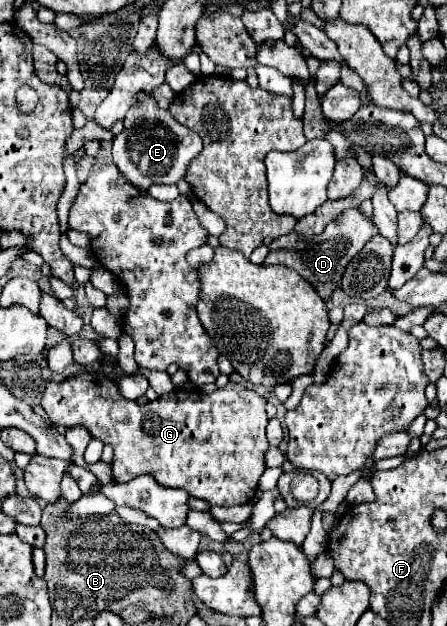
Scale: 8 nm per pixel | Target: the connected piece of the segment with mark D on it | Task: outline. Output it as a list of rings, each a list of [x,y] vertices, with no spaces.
[[[351,209],[351,211],[345,211],[343,215],[339,215],[339,219],[331,221],[321,235],[315,235],[303,251],[301,249],[275,249],[265,259],[265,265],[279,263],[279,265],[295,269],[301,277],[305,277],[313,285],[313,289],[319,293],[319,297],[327,303],[327,301],[331,301],[333,291],[341,287],[341,279],[343,279],[345,269],[351,263],[351,259],[375,235],[373,229],[375,229],[375,225],[359,209]]]

